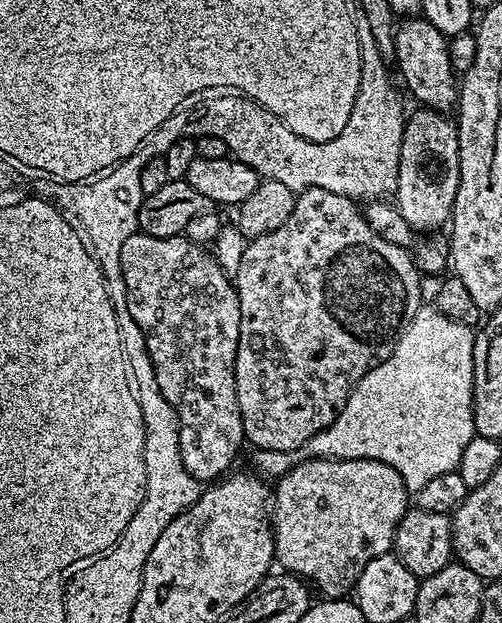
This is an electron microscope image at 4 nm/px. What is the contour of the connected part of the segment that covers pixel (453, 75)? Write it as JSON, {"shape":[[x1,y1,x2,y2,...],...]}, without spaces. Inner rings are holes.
{"shape":[[407,18,395,30,395,59,403,75,402,87,412,92,424,108,451,110,457,104,457,73,450,66,448,37,422,18]]}

